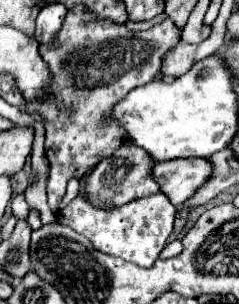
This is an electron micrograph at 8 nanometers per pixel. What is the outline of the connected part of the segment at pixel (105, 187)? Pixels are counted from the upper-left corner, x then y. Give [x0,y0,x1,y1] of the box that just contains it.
[86,143,160,207]

